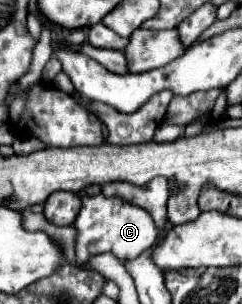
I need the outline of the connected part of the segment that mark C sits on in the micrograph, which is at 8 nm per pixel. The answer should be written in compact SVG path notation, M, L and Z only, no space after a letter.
M83 194L81 202L83 206L75 220L75 228L77 228L75 248L79 262L85 262L101 252L113 252L119 260L135 258L143 250L147 250L151 242L155 242L155 238L159 236L159 230L155 230L155 222L151 222L151 216L143 208L123 202L123 198L107 198L103 194L95 194L95 196Z

